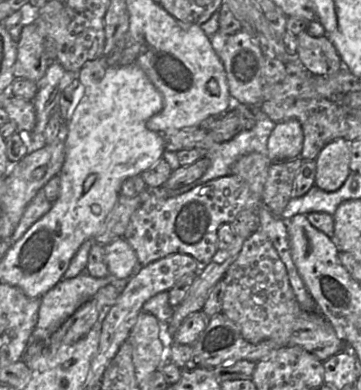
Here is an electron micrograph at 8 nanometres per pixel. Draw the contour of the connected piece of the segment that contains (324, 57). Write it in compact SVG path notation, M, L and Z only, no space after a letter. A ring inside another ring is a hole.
M305 30L296 37L297 61L310 74L331 75L344 67L334 45L326 36L314 38Z

